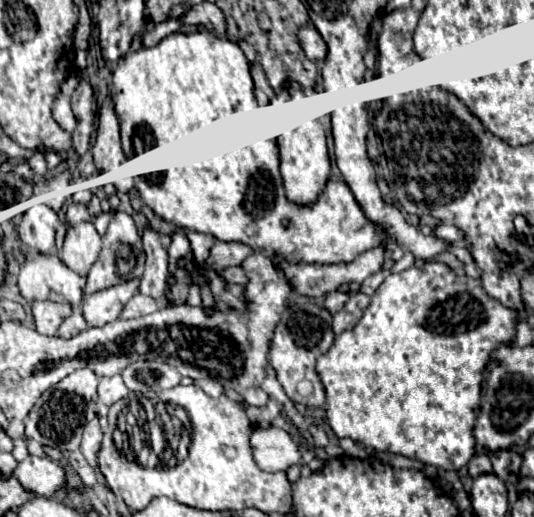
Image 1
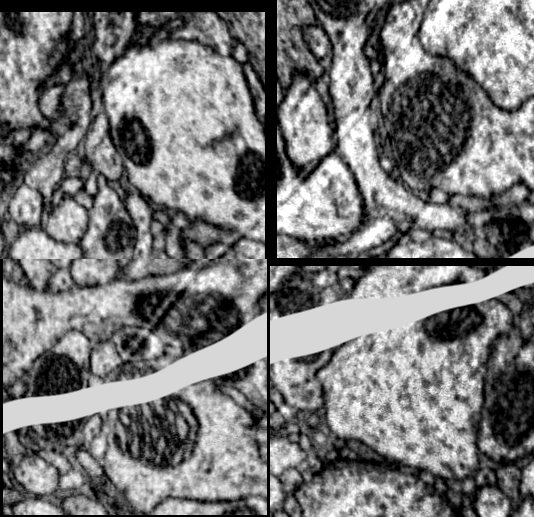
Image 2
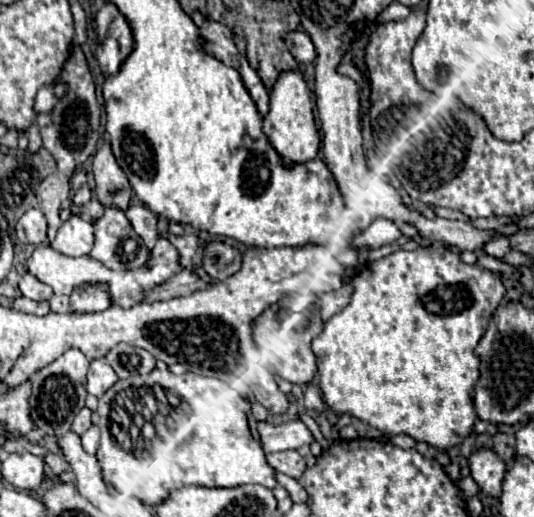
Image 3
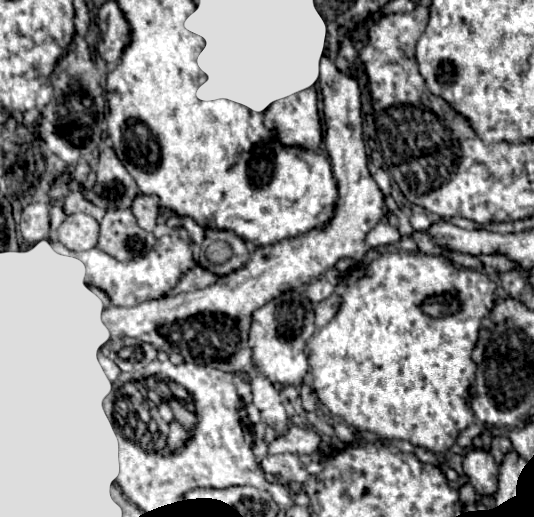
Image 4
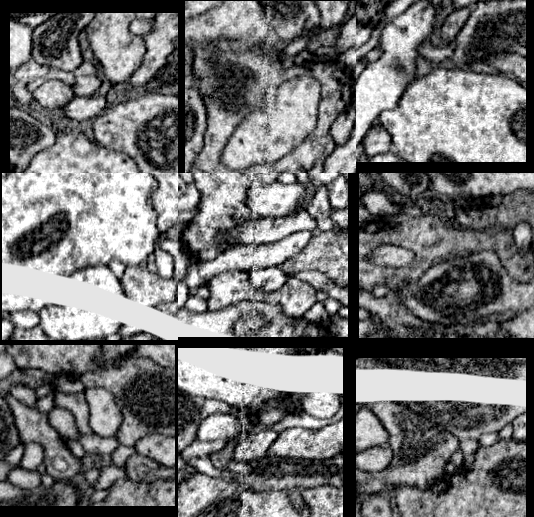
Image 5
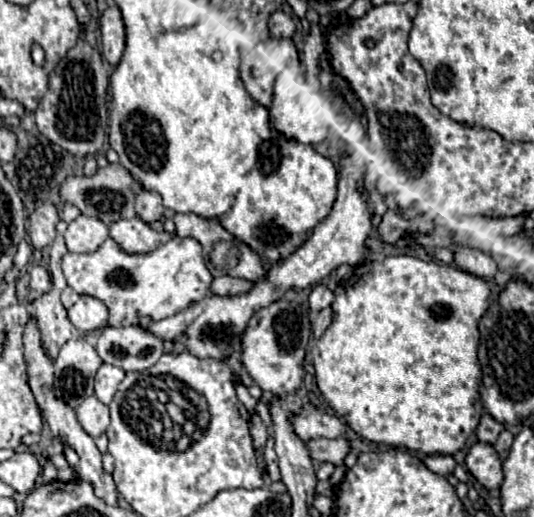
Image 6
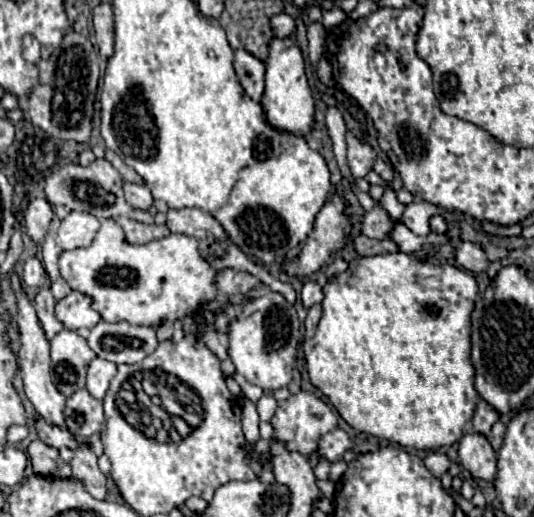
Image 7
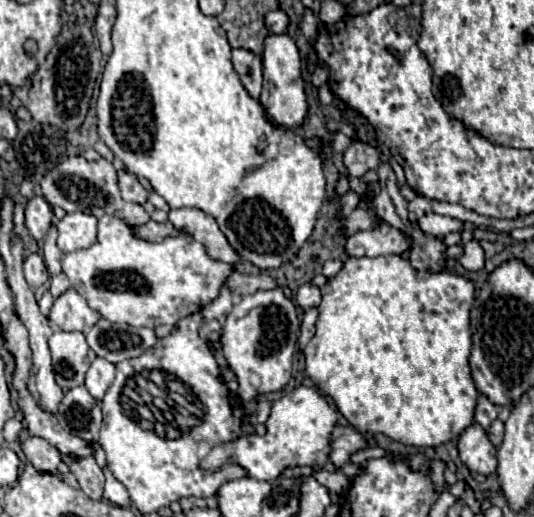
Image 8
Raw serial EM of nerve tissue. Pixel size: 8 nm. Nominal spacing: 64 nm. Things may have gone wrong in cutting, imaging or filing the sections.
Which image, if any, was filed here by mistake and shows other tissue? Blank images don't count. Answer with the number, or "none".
5

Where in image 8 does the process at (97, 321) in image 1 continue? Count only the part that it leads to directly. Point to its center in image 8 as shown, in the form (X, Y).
(70, 313)

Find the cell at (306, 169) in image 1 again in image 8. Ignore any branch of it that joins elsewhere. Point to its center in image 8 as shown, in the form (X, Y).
(284, 98)

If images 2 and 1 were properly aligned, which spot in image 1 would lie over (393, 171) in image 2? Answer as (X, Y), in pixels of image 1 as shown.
(391, 195)

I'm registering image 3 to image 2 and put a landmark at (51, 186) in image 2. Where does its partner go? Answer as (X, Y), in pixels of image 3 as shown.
(57, 207)

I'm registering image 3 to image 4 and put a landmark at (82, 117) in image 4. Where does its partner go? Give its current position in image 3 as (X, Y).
(78, 122)

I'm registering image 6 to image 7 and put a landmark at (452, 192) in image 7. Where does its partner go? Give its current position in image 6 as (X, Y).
(445, 188)

